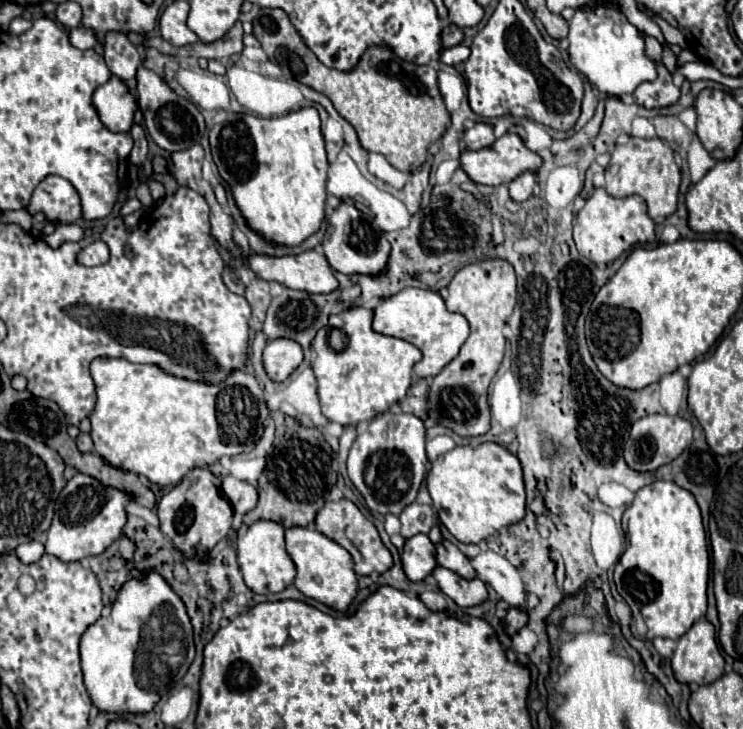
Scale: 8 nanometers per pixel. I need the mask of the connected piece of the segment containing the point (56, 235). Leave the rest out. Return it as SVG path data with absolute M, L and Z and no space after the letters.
M59 224L57 230L45 238L45 242L49 246L57 248L63 242L79 242L83 238L85 238L85 232L83 232L81 226L77 226L77 224Z

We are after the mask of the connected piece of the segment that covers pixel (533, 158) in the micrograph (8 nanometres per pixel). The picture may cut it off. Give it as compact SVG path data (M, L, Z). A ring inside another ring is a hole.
M503 134L501 138L497 138L489 148L483 150L463 150L461 152L461 168L465 170L465 174L477 182L477 184L487 184L487 186L497 186L497 184L507 184L513 178L517 178L521 172L525 170L537 170L541 164L541 158L531 152L529 148L525 148L525 144L521 142L521 138L517 134Z

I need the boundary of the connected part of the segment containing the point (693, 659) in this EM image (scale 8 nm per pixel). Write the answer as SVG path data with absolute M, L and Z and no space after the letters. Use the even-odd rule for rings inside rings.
M705 616L679 638L671 662L675 678L685 684L711 684L723 674L725 660L715 640L715 626Z

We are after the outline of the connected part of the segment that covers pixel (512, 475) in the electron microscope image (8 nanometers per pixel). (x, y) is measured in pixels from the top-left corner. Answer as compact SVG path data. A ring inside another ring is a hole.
M495 442L455 446L439 456L427 474L427 488L437 510L447 512L447 530L463 544L479 544L503 526L525 518L523 468L515 454Z

